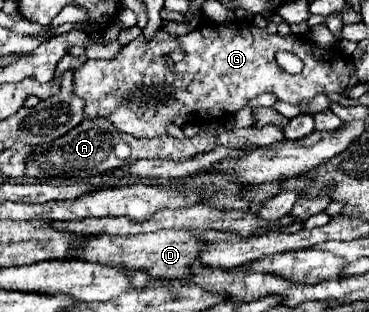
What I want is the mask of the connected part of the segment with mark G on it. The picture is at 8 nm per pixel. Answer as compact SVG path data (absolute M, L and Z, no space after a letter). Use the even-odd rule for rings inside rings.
M229 22L229 24L203 24L195 28L193 32L185 36L171 36L165 30L159 28L159 32L153 36L153 40L143 42L129 42L121 54L113 60L87 60L85 64L71 68L73 72L73 94L83 98L85 102L85 118L95 116L107 116L111 124L125 134L131 134L133 138L155 138L155 136L167 136L169 126L185 126L185 124L199 124L199 120L219 120L225 116L233 116L241 108L247 106L247 102L263 92L271 92L281 102L289 102L299 106L305 100L313 100L317 94L341 94L351 78L353 62L339 46L321 48L311 40L297 38L293 34L281 36L281 34L269 34L265 28L257 28L251 22ZM173 50L183 50L183 60L167 66L165 56L169 56ZM279 50L289 50L297 54L303 60L303 72L301 74L287 74L279 68L275 62L275 54Z

